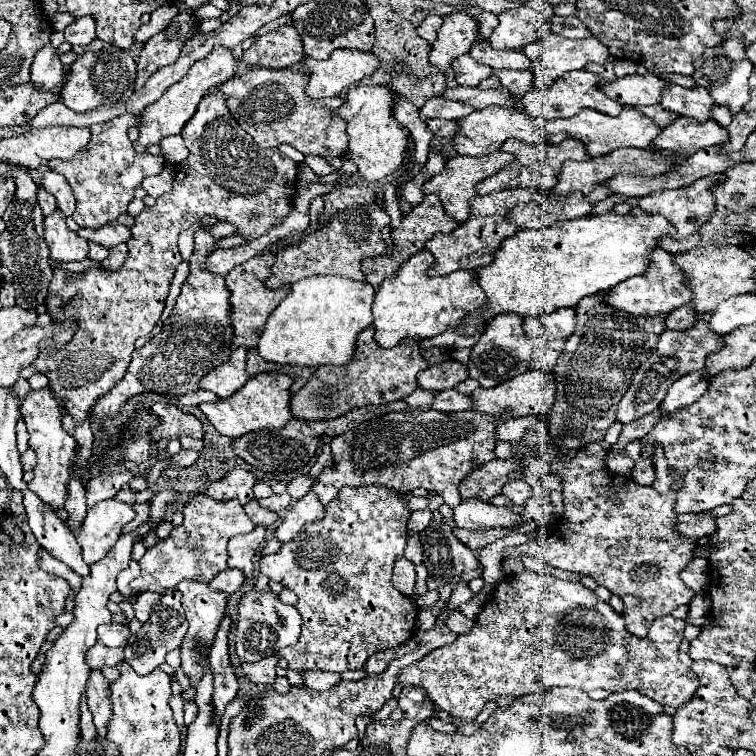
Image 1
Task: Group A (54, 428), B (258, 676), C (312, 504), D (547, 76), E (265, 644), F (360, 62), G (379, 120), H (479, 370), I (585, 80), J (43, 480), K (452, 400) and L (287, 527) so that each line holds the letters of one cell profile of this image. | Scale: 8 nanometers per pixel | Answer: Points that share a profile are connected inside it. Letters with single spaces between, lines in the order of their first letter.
A J
B
C L
D
E
F
G
H
I
K

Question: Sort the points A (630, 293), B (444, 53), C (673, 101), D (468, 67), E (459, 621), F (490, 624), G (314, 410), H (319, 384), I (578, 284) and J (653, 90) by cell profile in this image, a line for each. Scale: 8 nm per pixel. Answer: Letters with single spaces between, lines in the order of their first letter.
A
B
C
D
E
F
G H
I
J

